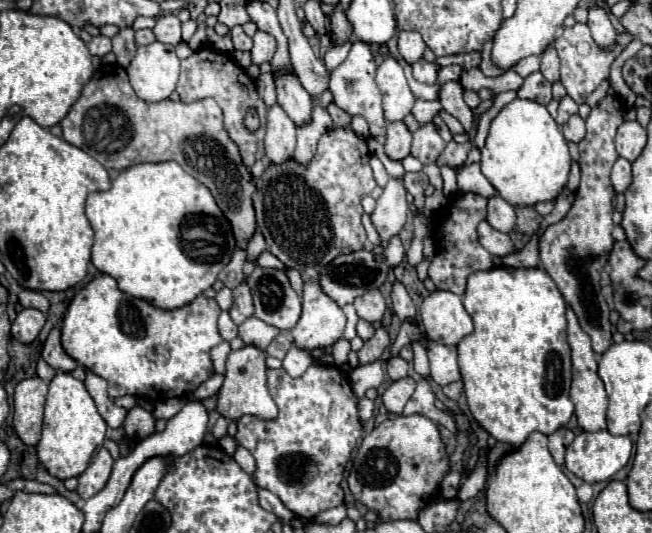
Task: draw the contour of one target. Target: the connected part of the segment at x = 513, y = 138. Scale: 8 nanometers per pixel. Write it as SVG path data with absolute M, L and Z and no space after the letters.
M515 98L493 118L487 142L481 148L481 170L509 204L531 206L557 198L567 184L569 168L567 140L543 104Z

